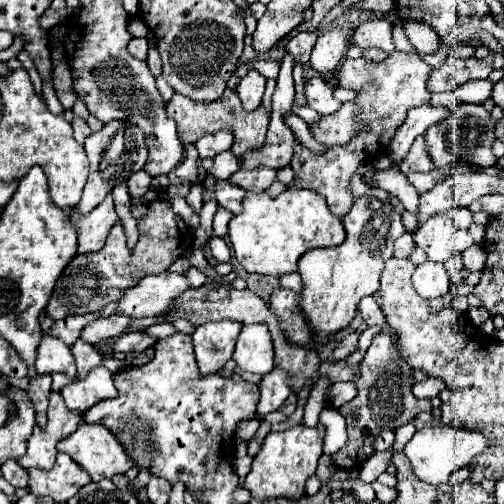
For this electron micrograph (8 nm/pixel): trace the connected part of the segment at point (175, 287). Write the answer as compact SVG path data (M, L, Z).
M166 270L158 276L148 276L120 296L116 302L116 314L128 314L130 318L166 314L184 290L188 290L184 274Z

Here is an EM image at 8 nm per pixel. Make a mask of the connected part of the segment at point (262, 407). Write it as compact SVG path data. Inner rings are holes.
M274 368L270 374L266 374L262 378L258 416L276 412L284 404L284 400L292 394L292 390L286 384L286 378L288 378L288 374L284 374L284 370L280 370L280 368Z

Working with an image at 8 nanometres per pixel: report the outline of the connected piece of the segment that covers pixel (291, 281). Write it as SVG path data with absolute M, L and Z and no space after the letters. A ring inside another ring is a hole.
M292 272L292 274L284 274L284 276L280 278L280 288L286 288L286 290L294 290L294 292L300 292L300 290L302 290L300 274L298 274L298 272Z

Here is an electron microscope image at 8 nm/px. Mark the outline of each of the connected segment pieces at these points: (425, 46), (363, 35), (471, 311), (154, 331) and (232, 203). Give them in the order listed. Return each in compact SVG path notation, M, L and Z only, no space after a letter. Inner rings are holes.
M402 22L412 46L422 54L434 53L440 44L437 34L423 22Z
M366 20L352 34L352 44L358 48L380 48L384 52L392 52L392 26L388 20Z
M474 306L474 308L468 308L466 316L468 316L468 320L470 320L474 326L480 326L480 324L484 324L484 322L490 318L488 310L484 310L482 306Z
M158 324L158 326L150 326L146 330L146 334L152 334L154 338L168 338L172 334L176 334L178 330L172 326L172 324Z
M218 180L216 182L216 200L218 200L218 206L230 210L232 214L240 214L244 194L246 194L244 188L234 186L228 180Z

